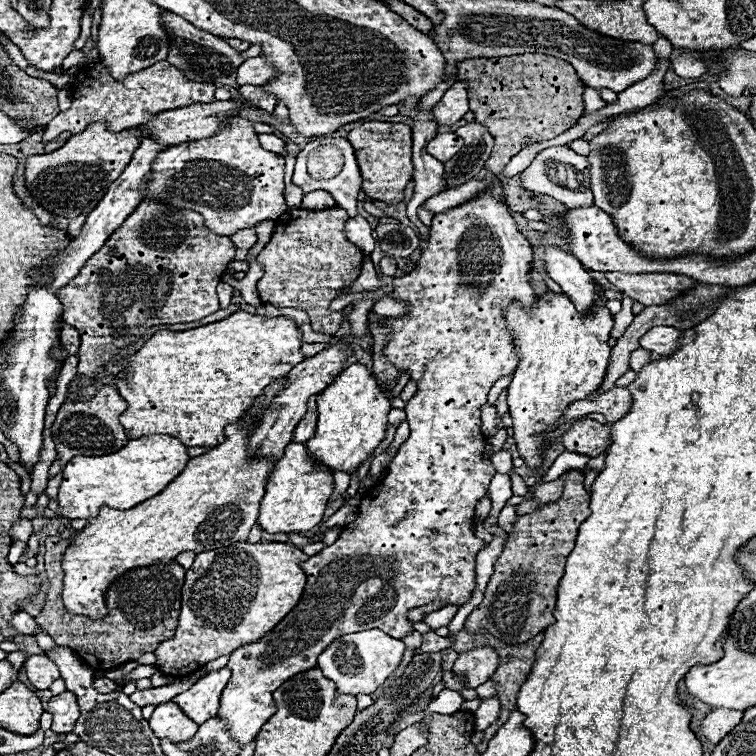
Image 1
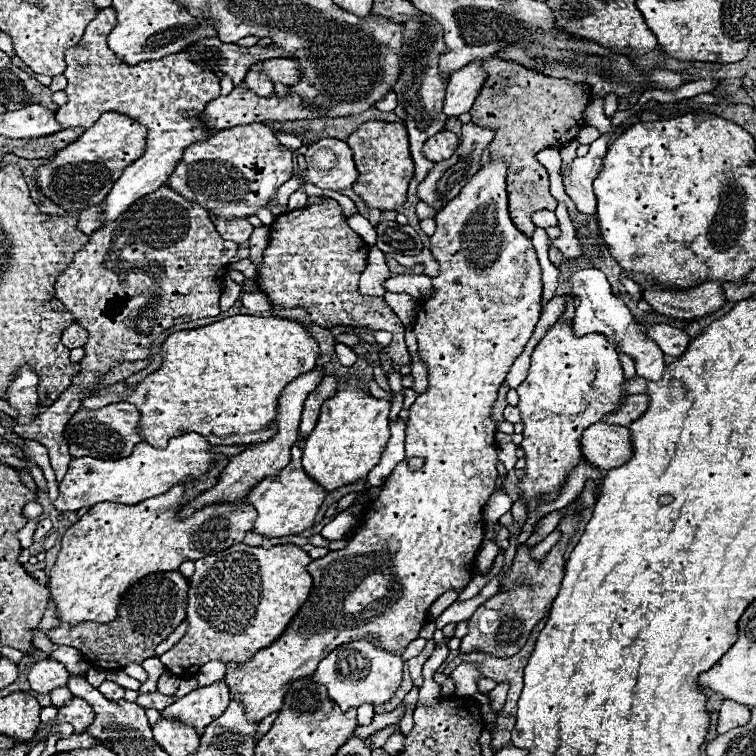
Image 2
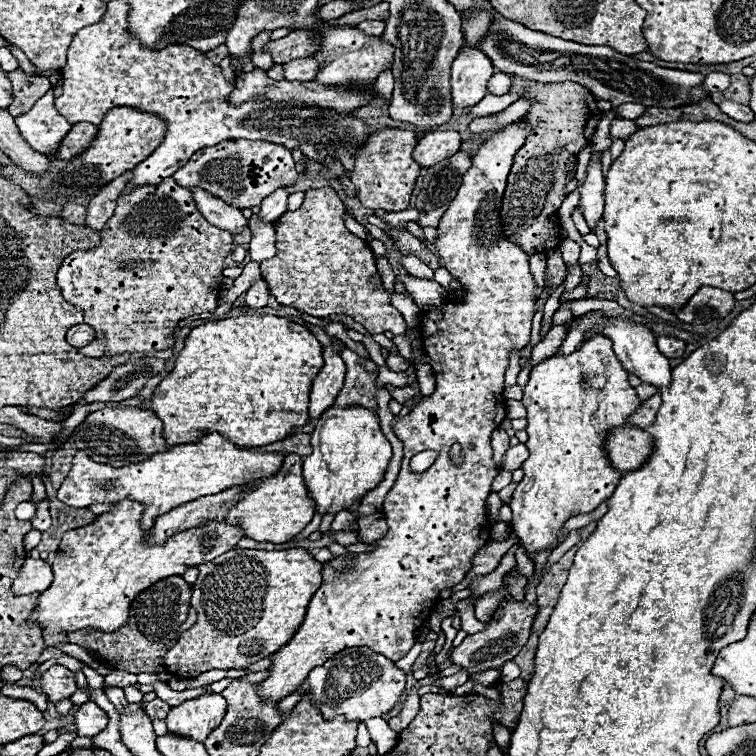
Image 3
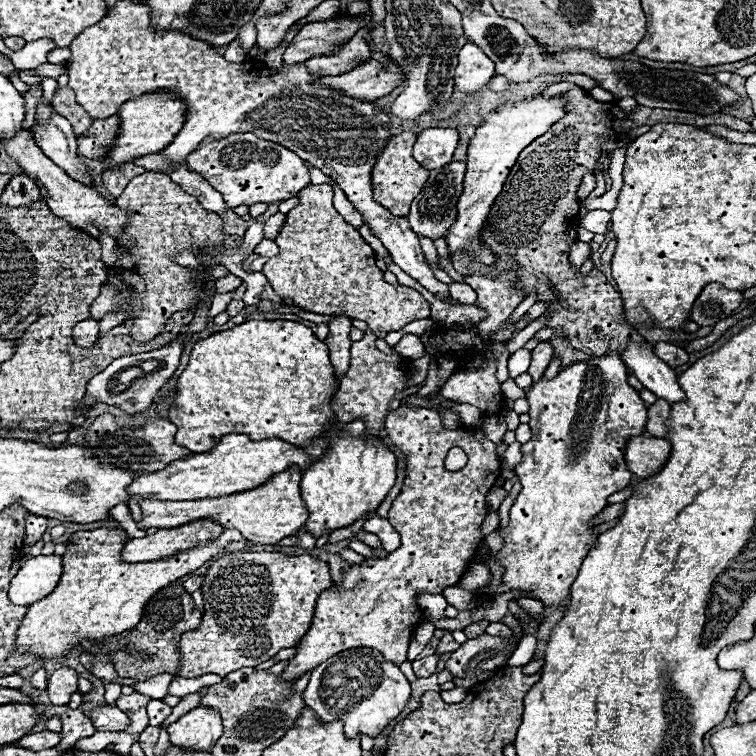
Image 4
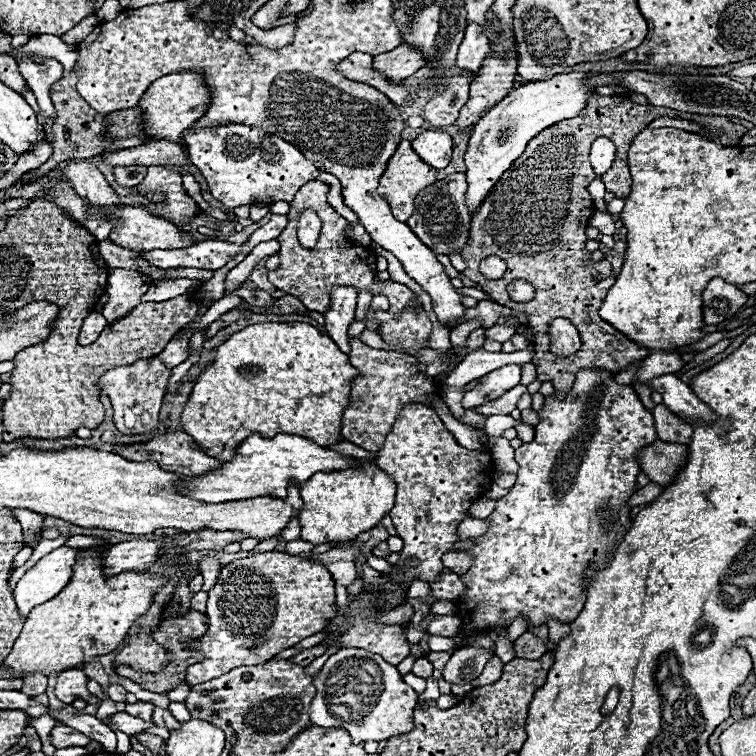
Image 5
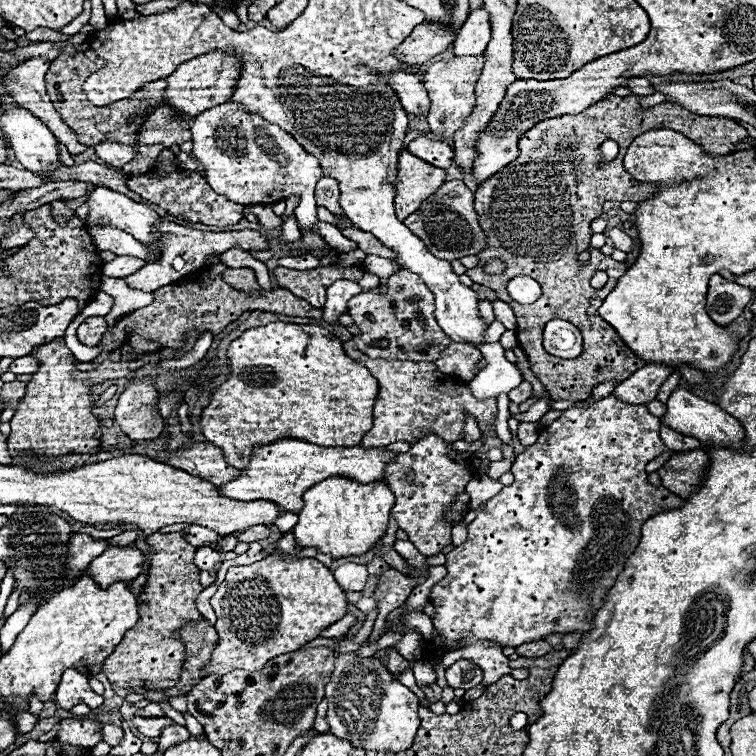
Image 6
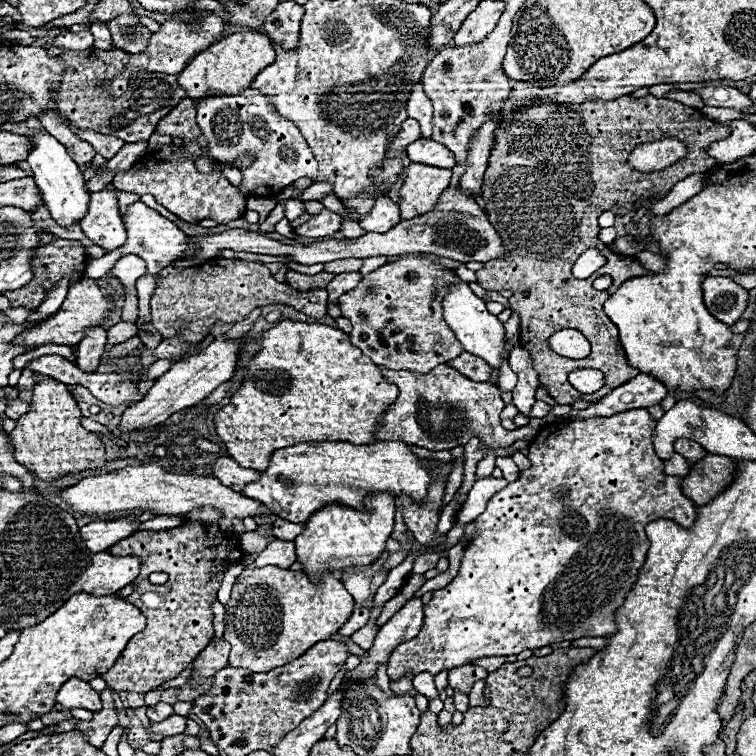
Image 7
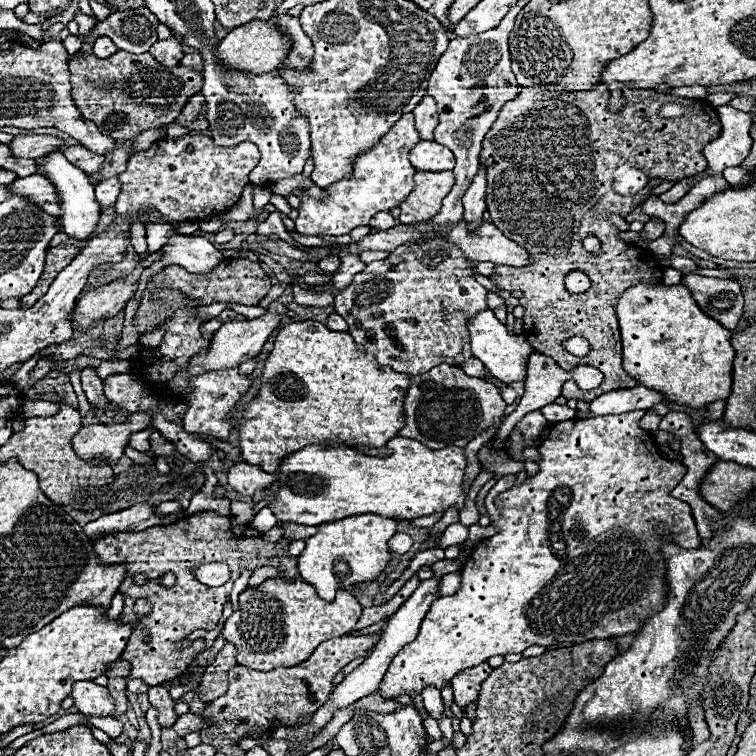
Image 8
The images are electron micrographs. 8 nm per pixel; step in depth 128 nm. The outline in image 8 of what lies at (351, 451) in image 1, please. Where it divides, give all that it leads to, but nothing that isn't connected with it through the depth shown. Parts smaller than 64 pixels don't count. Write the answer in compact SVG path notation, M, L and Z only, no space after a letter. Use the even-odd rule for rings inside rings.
M358 514L336 522L320 524L318 534L306 540L306 550L298 556L298 570L304 582L312 584L326 602L332 602L338 590L354 590L356 586L376 580L390 562L388 540L396 534L396 520L378 514Z

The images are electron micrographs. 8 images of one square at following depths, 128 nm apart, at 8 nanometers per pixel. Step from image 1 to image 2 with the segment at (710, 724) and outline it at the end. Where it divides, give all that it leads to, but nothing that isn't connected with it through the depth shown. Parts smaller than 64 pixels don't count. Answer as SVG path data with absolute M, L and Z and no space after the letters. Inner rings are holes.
M726 700L720 708L720 718L718 718L718 734L728 732L730 728L746 726L750 720L750 708L744 704L736 704L734 700Z

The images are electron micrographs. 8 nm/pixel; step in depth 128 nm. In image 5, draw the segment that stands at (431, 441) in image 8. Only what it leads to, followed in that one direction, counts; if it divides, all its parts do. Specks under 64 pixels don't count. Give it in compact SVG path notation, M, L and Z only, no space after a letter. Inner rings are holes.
M350 338L350 364L360 370L360 376L352 382L352 404L344 412L344 440L368 450L378 452L382 448L396 416L406 404L424 404L432 408L432 398L440 394L440 388L434 378L426 376L426 366L412 356L376 350L360 342L358 338ZM520 384L520 386L512 388L512 390L508 390L504 396L500 396L500 398L496 398L492 402L484 402L482 406L476 406L474 410L484 414L484 416L509 415L516 408L518 396L522 396L524 392L528 392L527 387Z

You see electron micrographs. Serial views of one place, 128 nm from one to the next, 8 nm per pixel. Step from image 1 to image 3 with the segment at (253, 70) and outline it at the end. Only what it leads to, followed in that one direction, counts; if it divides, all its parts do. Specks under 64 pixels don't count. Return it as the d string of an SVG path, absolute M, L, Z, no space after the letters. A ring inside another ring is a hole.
M302 58L284 64L284 78L286 80L314 80L320 72L320 62L316 58Z

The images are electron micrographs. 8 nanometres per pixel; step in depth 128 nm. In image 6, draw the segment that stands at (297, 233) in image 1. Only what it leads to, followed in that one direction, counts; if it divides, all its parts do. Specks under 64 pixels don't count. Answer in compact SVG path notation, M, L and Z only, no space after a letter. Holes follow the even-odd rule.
M276 268L274 276L278 278L278 284L294 296L310 300L316 308L322 308L326 302L326 288L334 280L360 280L364 274L364 268L314 268L314 270L290 270L290 268Z

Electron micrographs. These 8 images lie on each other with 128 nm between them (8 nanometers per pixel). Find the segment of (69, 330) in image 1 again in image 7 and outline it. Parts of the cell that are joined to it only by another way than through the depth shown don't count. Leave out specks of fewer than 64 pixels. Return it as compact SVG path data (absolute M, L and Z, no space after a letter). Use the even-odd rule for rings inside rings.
M100 326L90 328L90 332L86 332L84 340L78 344L78 358L76 358L78 368L82 368L82 372L96 372L100 358L104 354L104 346L106 346L106 330Z

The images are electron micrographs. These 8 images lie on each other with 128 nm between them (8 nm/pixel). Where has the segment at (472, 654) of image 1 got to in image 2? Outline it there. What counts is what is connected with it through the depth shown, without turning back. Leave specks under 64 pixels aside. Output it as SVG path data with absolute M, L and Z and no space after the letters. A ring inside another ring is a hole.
M460 664L452 674L450 678L456 682L456 696L472 696L474 692L478 692L476 688L476 680L480 676L480 670L476 668L476 664Z

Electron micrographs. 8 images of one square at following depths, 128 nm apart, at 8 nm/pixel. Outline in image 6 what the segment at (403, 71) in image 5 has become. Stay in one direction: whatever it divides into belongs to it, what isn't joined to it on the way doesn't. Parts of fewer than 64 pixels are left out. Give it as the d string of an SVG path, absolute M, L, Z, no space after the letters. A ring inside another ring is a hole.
M422 22L410 38L406 38L398 48L396 56L406 60L410 66L420 66L436 54L444 52L454 42L454 30L440 22Z

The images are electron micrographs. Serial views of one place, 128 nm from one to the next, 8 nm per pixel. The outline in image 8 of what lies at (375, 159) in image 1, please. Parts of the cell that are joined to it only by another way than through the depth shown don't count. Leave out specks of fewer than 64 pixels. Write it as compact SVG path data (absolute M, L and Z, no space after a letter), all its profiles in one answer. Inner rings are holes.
M416 172L414 192L400 204L400 224L428 222L442 208L442 198L454 186L454 172Z

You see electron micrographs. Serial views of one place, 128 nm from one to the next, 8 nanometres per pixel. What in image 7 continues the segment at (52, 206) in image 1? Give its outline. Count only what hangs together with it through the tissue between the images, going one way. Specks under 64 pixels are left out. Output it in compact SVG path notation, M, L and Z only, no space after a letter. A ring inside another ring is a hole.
M260 30L230 34L204 52L200 52L182 72L180 72L180 88L188 92L188 98L198 102L206 92L240 92L242 88L250 88L252 80L274 62L276 52L268 38L268 34Z

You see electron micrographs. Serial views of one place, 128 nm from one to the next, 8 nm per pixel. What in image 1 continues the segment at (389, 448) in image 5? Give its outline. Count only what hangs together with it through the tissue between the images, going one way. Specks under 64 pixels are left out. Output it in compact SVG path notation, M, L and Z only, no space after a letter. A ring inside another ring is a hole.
M490 188L456 208L434 214L430 242L416 268L408 276L394 278L392 294L406 300L410 312L406 318L388 320L394 338L384 346L384 354L396 368L408 368L410 378L418 382L416 396L406 404L410 438L398 448L386 476L362 500L356 520L344 526L332 546L326 546L302 564L308 584L298 606L268 636L230 654L228 668L232 678L222 692L218 716L230 724L230 732L240 746L252 742L266 720L274 716L276 702L272 692L296 672L316 668L322 650L340 636L366 628L382 628L386 634L402 640L414 632L414 622L408 620L412 608L434 600L460 606L470 600L476 588L476 554L486 546L472 532L474 506L486 496L488 484L496 474L492 456L486 454L480 412L494 382L508 376L518 364L514 338L506 328L506 312L512 302L522 302L526 308L534 304L536 290L530 282L532 262L530 242L518 230L502 194Z

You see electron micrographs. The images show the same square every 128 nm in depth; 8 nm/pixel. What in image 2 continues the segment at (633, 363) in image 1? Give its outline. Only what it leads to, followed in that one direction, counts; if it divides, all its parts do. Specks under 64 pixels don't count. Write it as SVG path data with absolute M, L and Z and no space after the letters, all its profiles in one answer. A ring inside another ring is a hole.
M584 268L584 270L574 272L570 276L568 284L572 288L572 296L580 298L580 304L576 308L576 316L572 322L574 334L586 336L586 332L602 332L608 340L612 340L612 344L616 344L616 346L620 344L620 350L636 362L634 366L636 366L636 374L640 378L660 380L664 366L666 366L662 350L658 348L658 344L654 340L650 340L646 336L648 326L642 326L640 322L636 322L632 312L628 310L628 306L610 292L610 284L608 284L606 276L596 268Z

